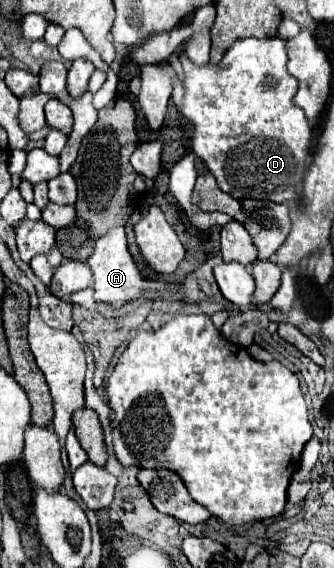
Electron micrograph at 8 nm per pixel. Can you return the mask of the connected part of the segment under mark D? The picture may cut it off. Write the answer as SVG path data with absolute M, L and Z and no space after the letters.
M244 38L244 40L238 40L222 58L220 64L212 66L212 64L206 64L206 66L194 66L190 70L184 70L184 118L190 122L192 130L194 130L194 152L206 162L206 166L210 168L210 172L216 176L218 180L218 186L222 188L222 192L230 194L232 198L236 200L246 200L246 198L254 198L254 200L270 200L270 202L290 202L290 200L296 200L298 196L298 184L304 180L304 168L306 168L306 156L310 152L310 140L312 140L312 130L308 126L308 120L304 116L304 112L292 104L292 96L296 94L296 78L288 74L286 70L286 40L282 38L266 38L266 40L260 40L260 38Z

